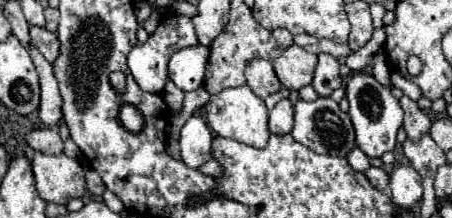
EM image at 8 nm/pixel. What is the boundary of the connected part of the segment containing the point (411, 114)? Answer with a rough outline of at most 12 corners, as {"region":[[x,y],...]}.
{"region":[[399,98],[407,138],[417,142],[429,134],[431,120],[417,102]]}

